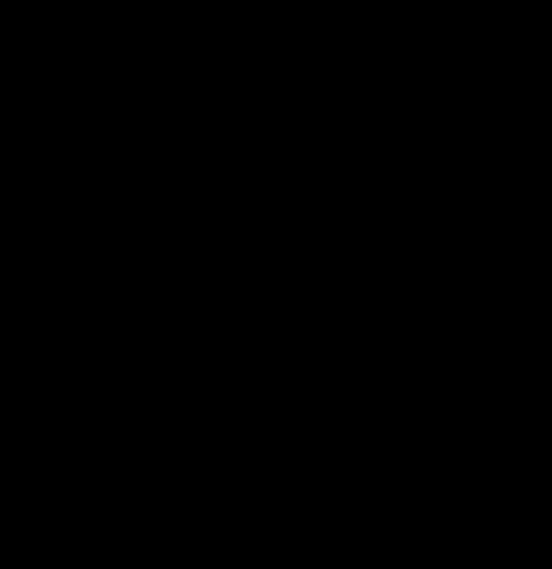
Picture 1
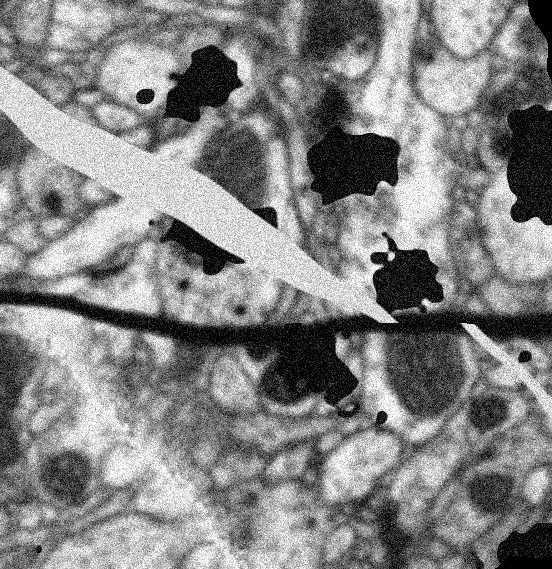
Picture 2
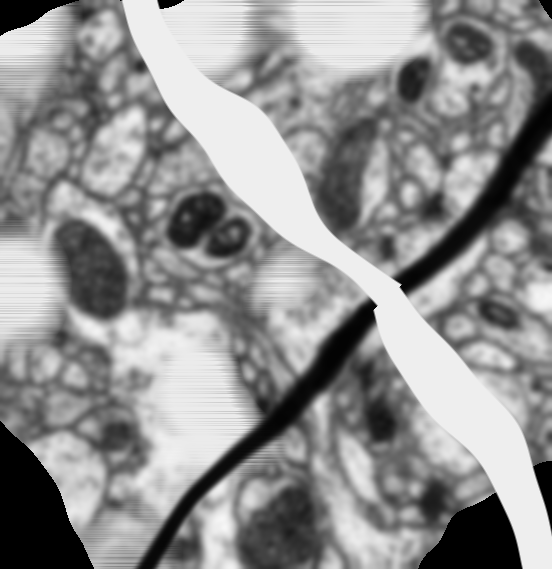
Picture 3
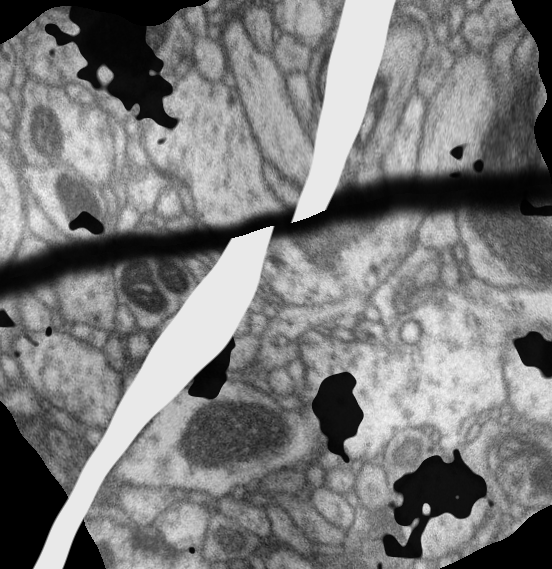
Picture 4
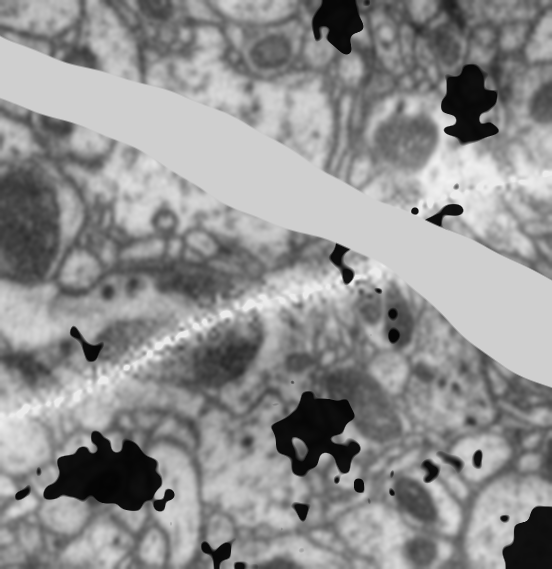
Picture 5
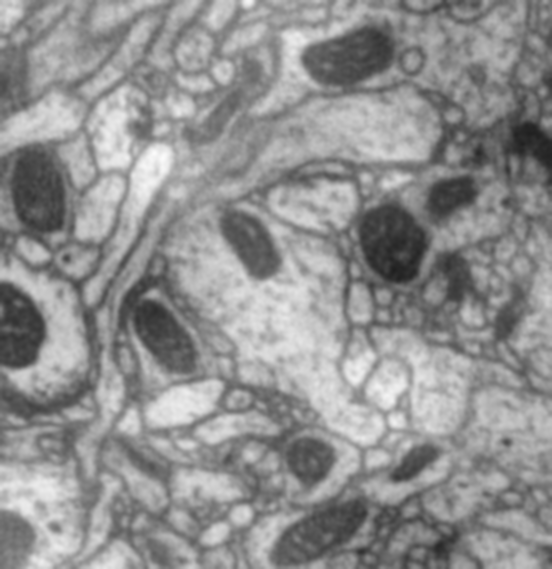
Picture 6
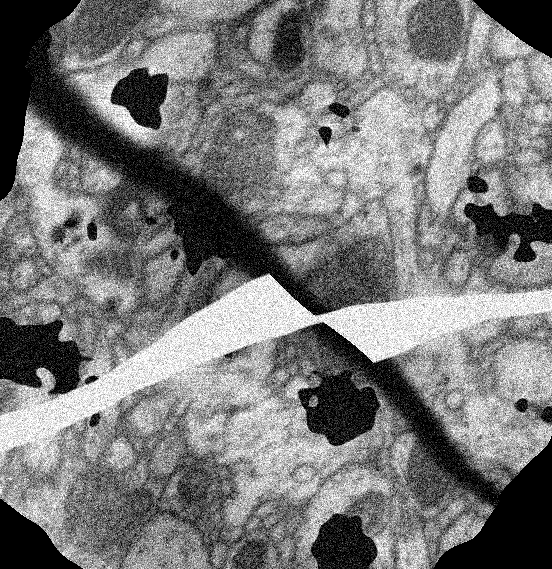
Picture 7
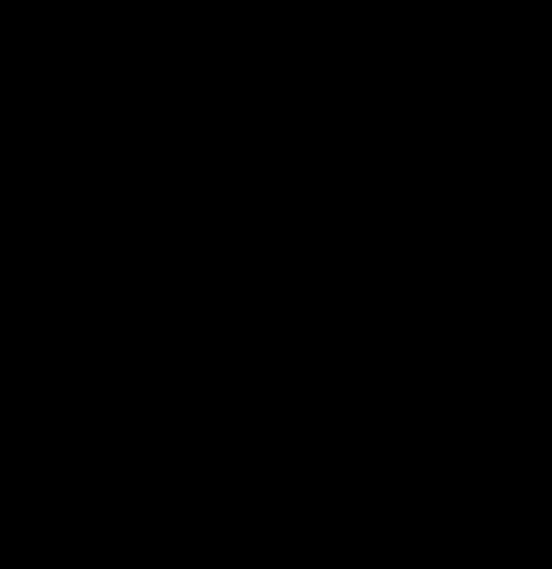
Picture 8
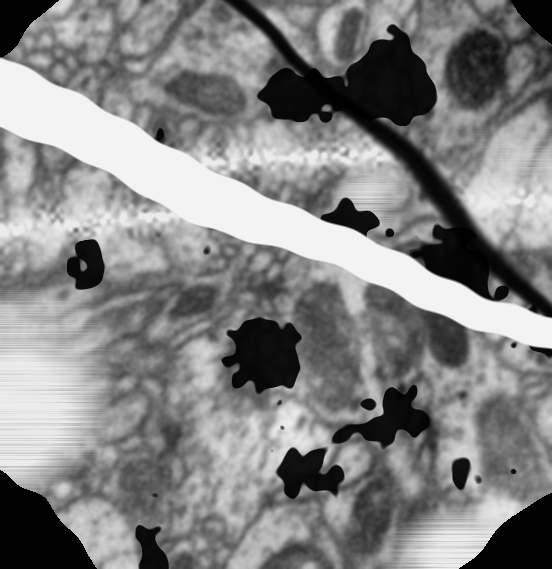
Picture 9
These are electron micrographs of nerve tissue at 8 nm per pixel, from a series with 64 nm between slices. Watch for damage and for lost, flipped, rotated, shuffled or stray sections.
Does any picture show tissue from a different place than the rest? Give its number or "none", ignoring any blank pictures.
6

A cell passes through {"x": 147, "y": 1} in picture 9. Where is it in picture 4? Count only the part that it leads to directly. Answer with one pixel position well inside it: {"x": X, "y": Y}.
{"x": 34, "y": 315}

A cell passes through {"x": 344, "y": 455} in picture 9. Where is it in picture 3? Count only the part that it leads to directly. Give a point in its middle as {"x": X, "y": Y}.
{"x": 293, "y": 441}

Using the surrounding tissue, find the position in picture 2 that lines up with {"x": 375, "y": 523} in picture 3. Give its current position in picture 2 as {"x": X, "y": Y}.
{"x": 244, "y": 3}

